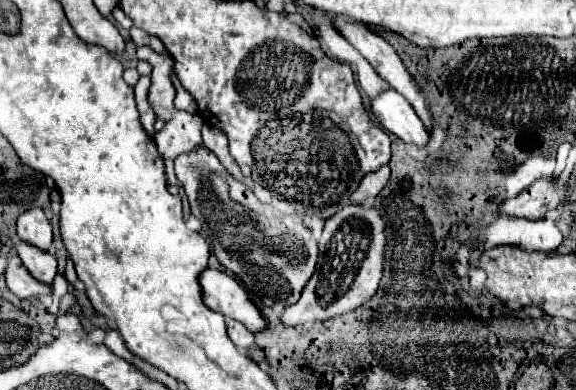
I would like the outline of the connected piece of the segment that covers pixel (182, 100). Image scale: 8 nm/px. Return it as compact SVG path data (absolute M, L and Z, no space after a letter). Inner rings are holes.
M175 71L171 74L173 85L176 89L176 99L174 99L174 105L176 109L182 109L182 111L188 111L188 113L196 113L198 107L196 107L196 101L192 99L192 95L188 95L177 78Z

